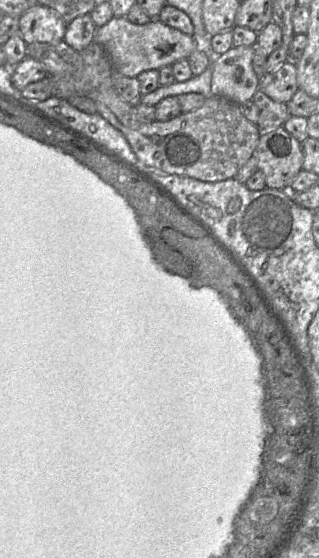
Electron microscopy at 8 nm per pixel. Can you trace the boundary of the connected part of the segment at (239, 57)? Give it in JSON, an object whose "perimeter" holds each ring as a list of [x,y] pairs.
{"perimeter":[[[239,46],[214,56],[212,96],[224,97],[236,104],[252,100],[260,82],[252,66],[254,51],[255,46]]]}

